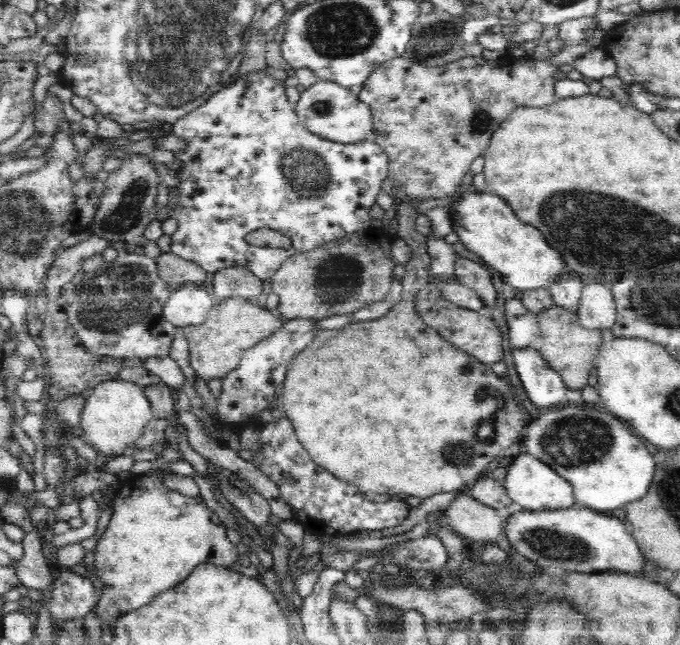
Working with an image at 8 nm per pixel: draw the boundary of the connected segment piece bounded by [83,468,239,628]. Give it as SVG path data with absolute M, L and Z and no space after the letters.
M164 468L164 471L132 474L120 481L113 498L113 512L108 526L95 550L86 551L83 565L90 566L96 578L102 582L96 615L104 625L114 628L121 613L133 612L150 604L160 592L182 582L199 564L212 563L219 567L230 567L238 560L239 550L226 538L226 526L218 515L206 507L201 496L185 496L169 490L164 485L164 474L168 473L169 470Z

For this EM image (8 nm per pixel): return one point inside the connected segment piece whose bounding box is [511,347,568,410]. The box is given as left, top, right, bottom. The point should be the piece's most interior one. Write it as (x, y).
(544, 386)

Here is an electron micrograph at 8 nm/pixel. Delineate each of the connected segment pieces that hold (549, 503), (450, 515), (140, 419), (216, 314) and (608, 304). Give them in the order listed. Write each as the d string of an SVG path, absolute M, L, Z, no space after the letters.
M528 452L518 456L507 465L505 476L507 495L513 500L514 507L526 510L556 510L574 506L575 498L572 485L541 460L533 458Z
M468 495L456 497L448 507L440 514L440 526L452 530L461 538L471 539L472 541L494 541L498 536L504 533L505 520L504 515Z
M128 380L100 382L88 390L78 427L86 441L106 456L120 456L130 450L152 420L152 406L141 386Z
M232 297L219 301L212 307L208 320L183 328L190 347L191 367L202 380L221 379L238 368L244 351L256 346L262 338L268 338L282 325L282 320L275 311L265 309L249 299Z
M584 285L576 313L579 323L588 330L611 328L617 319L617 308L610 285Z

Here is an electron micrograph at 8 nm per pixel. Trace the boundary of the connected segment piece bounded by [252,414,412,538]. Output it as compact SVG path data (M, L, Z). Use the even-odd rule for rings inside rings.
M282 414L278 420L270 420L265 423L262 428L257 430L259 434L259 451L252 451L252 464L262 470L264 476L268 476L272 482L275 482L280 488L283 500L288 503L294 512L294 521L300 523L305 530L316 537L321 537L323 534L328 536L344 536L360 532L369 532L372 535L379 535L384 532L384 528L394 528L400 526L408 514L410 514L411 501L408 501L404 496L392 496L390 500L372 500L372 494L364 496L356 485L352 485L346 481L336 478L331 472L324 470L319 464L316 464L309 455L309 452L300 444L294 432L294 426L290 424L290 420L285 414ZM290 474L295 479L295 483L286 483L282 475Z

